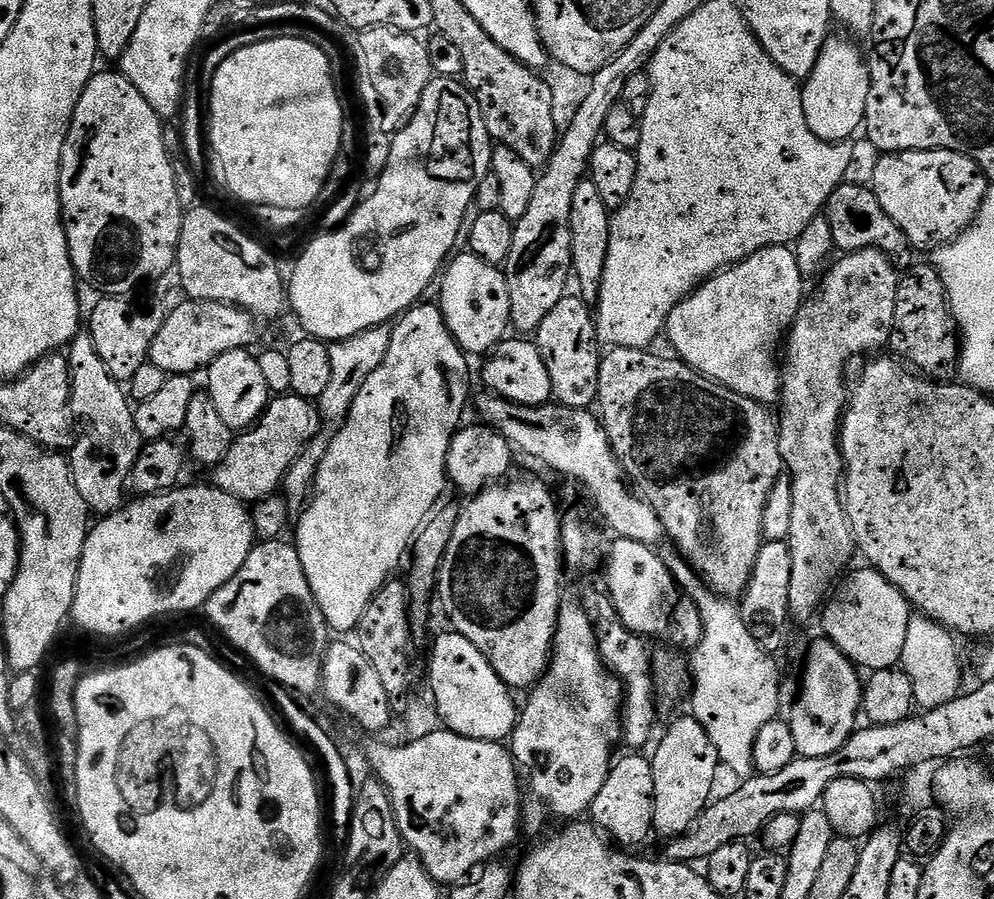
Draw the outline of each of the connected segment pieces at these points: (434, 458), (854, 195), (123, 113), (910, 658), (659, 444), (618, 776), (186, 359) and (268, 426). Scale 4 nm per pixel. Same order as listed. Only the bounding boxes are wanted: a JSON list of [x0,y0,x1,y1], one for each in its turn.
[[294,303,469,633],[824,182,914,270],[60,70,186,297],[899,614,961,709],[598,348,785,598],[590,754,654,845],[149,300,257,376],[211,394,321,502]]

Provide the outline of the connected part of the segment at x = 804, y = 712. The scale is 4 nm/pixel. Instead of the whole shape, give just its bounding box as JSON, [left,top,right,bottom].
[786,638,865,758]

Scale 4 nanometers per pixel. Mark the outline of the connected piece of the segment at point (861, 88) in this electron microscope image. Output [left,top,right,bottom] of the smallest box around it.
[802,38,870,144]

